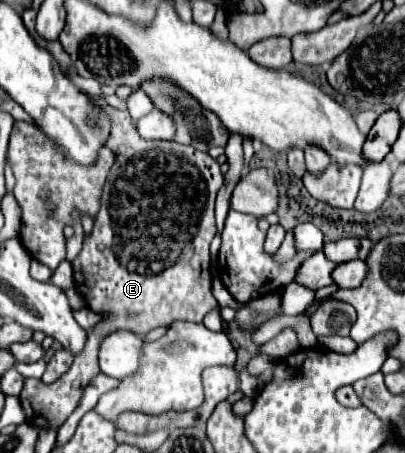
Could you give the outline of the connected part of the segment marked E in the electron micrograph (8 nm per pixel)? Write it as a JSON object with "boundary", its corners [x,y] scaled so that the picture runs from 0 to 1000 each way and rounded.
{"boundary":[[[225,210],[225,219],[235,219],[244,227],[244,236],[254,236],[254,245],[264,245],[274,254],[274,307],[264,307],[259,325],[269,325],[274,333],[284,333],[284,369],[274,369],[269,386],[264,386],[264,404],[254,413],[254,448],[244,457],[244,470],[235,475],[235,497],[230,497],[230,510],[220,519],[205,523],[205,550],[195,554],[195,563],[180,572],[180,620],[185,620],[185,642],[210,660],[210,673],[215,682],[235,687],[235,691],[249,691],[254,704],[235,717],[235,726],[215,740],[215,757],[205,766],[205,775],[195,775],[195,784],[185,784],[185,797],[180,806],[170,810],[165,823],[156,823],[136,845],[106,845],[101,837],[62,837],[57,845],[57,863],[47,872],[52,881],[52,894],[57,894],[57,907],[67,916],[67,934],[86,938],[86,943],[106,943],[106,947],[146,947],[160,925],[185,907],[195,881],[200,881],[200,868],[205,868],[205,854],[220,845],[225,832],[235,832],[244,823],[244,810],[240,810],[240,779],[244,779],[244,762],[249,753],[274,735],[274,731],[299,731],[299,726],[314,726],[314,731],[333,731],[338,740],[358,740],[363,731],[383,726],[383,722],[402,722],[402,717],[417,717],[427,713],[432,704],[447,704],[447,709],[501,709],[501,700],[536,682],[546,687],[541,669],[531,664],[526,647],[521,647],[521,607],[516,607],[516,536],[521,528],[531,523],[536,514],[536,497],[531,497],[531,435],[536,435],[536,422],[541,413],[551,408],[551,382],[541,373],[541,360],[516,342],[516,338],[501,338],[501,333],[486,333],[467,320],[447,320],[437,311],[363,311],[363,307],[348,307],[343,294],[328,285],[328,263],[319,258],[314,245],[299,245],[299,241],[284,241],[274,236],[254,214],[235,214]]]}

